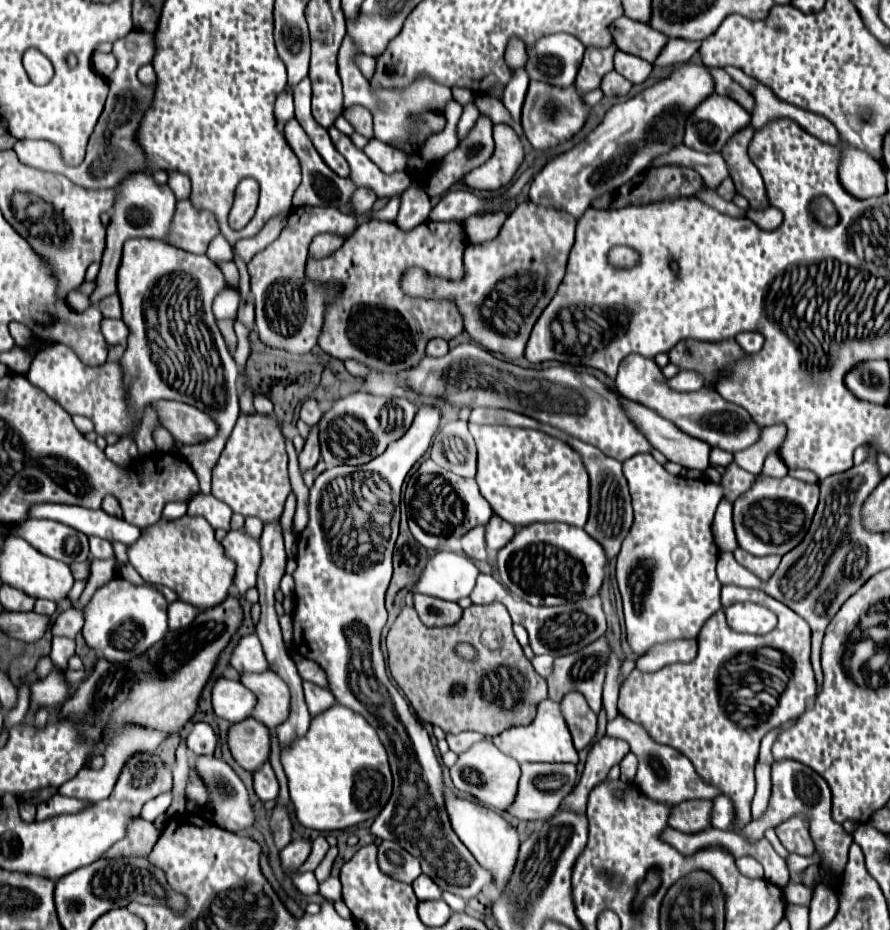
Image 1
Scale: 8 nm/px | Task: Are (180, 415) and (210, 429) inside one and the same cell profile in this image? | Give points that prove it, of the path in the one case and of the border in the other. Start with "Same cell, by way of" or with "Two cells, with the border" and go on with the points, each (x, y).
Same cell, by way of (202, 422)

